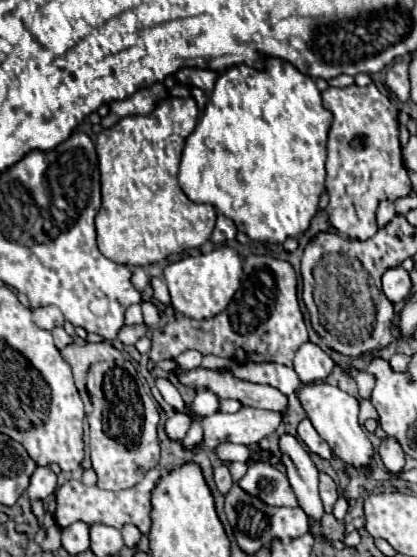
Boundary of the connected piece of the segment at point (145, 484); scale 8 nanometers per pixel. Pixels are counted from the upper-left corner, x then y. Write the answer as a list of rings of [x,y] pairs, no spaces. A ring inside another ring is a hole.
[[[154,468],[146,474],[146,478],[142,482],[138,482],[130,490],[118,490],[118,492],[100,490],[98,486],[84,486],[80,480],[68,480],[56,492],[56,502],[58,502],[58,508],[54,514],[56,524],[60,528],[66,528],[78,520],[82,520],[86,524],[94,524],[94,522],[108,524],[114,528],[122,528],[124,524],[134,524],[134,526],[138,526],[138,530],[142,534],[148,534],[148,530],[150,530],[150,508],[152,508],[150,506],[150,492],[152,492],[158,478],[160,478],[160,472]]]

